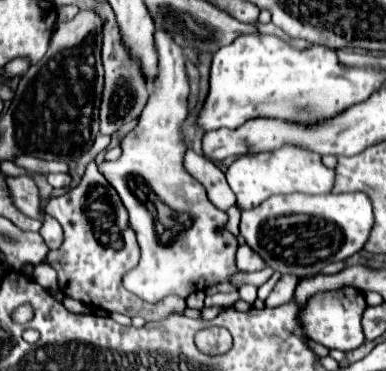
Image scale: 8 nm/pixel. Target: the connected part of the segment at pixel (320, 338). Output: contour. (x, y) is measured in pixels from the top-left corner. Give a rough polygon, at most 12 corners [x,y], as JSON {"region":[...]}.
{"region":[[340,288],[299,312],[306,334],[330,350],[364,344],[364,294]]}

